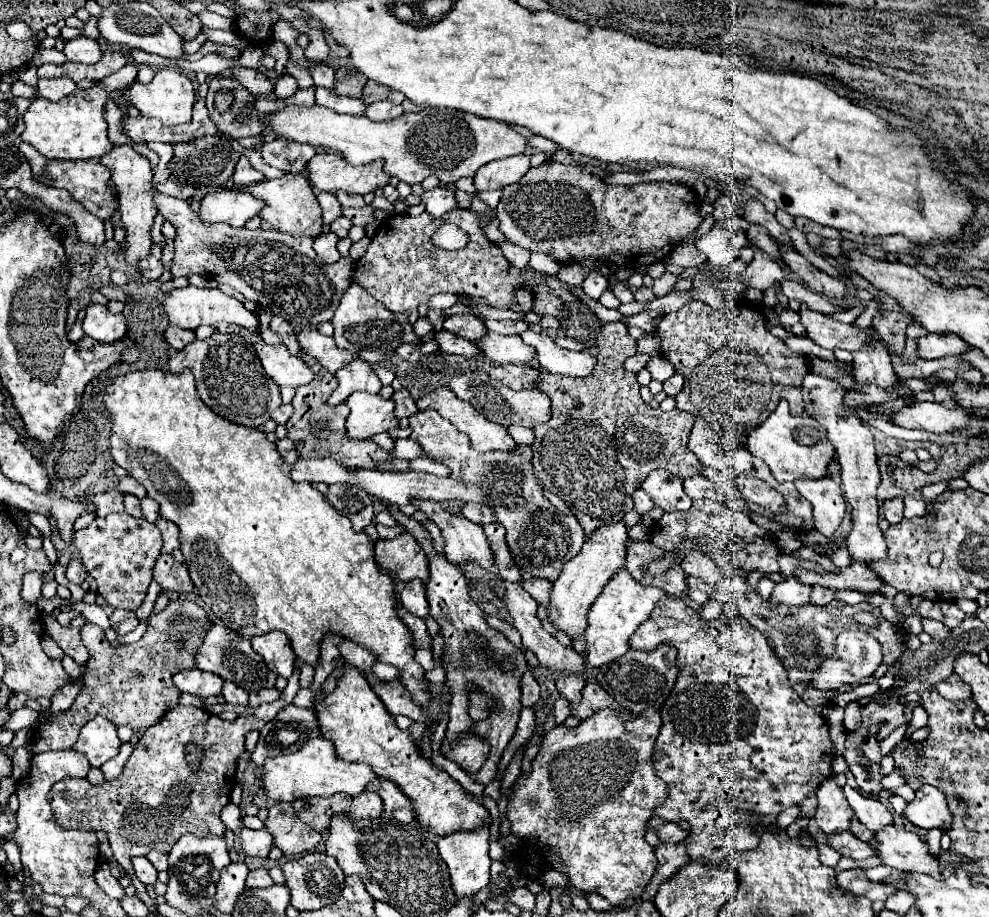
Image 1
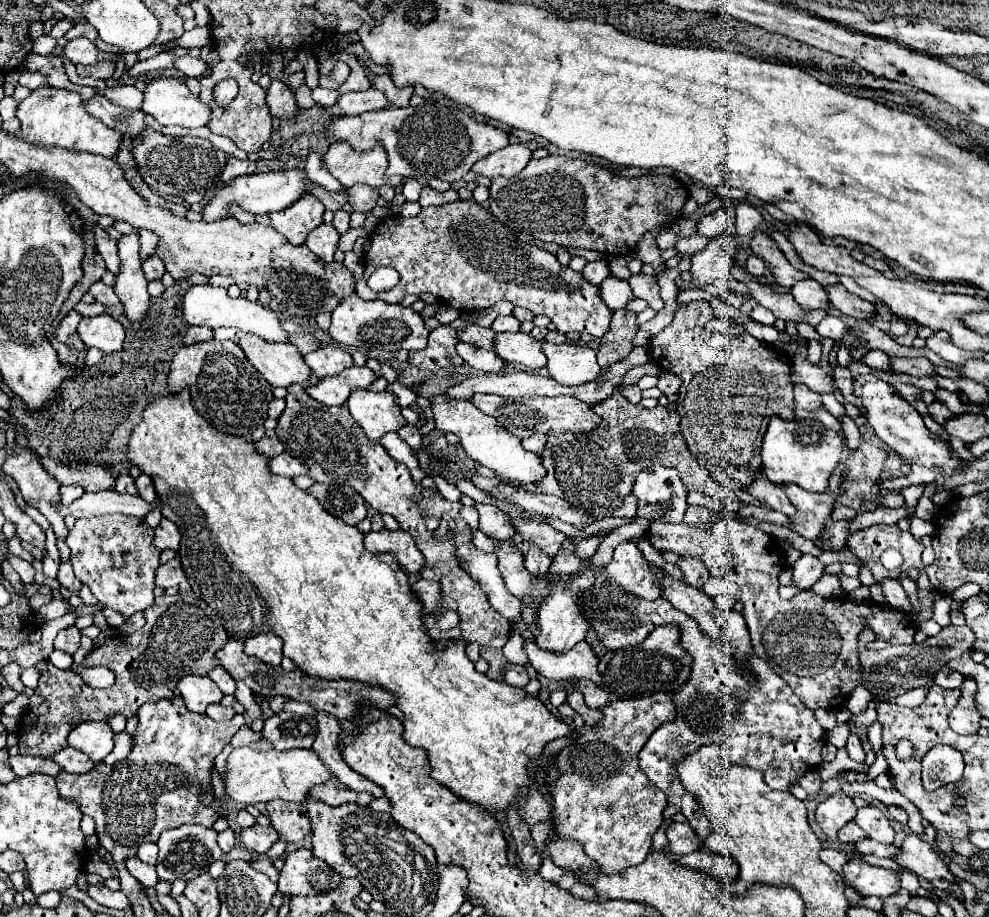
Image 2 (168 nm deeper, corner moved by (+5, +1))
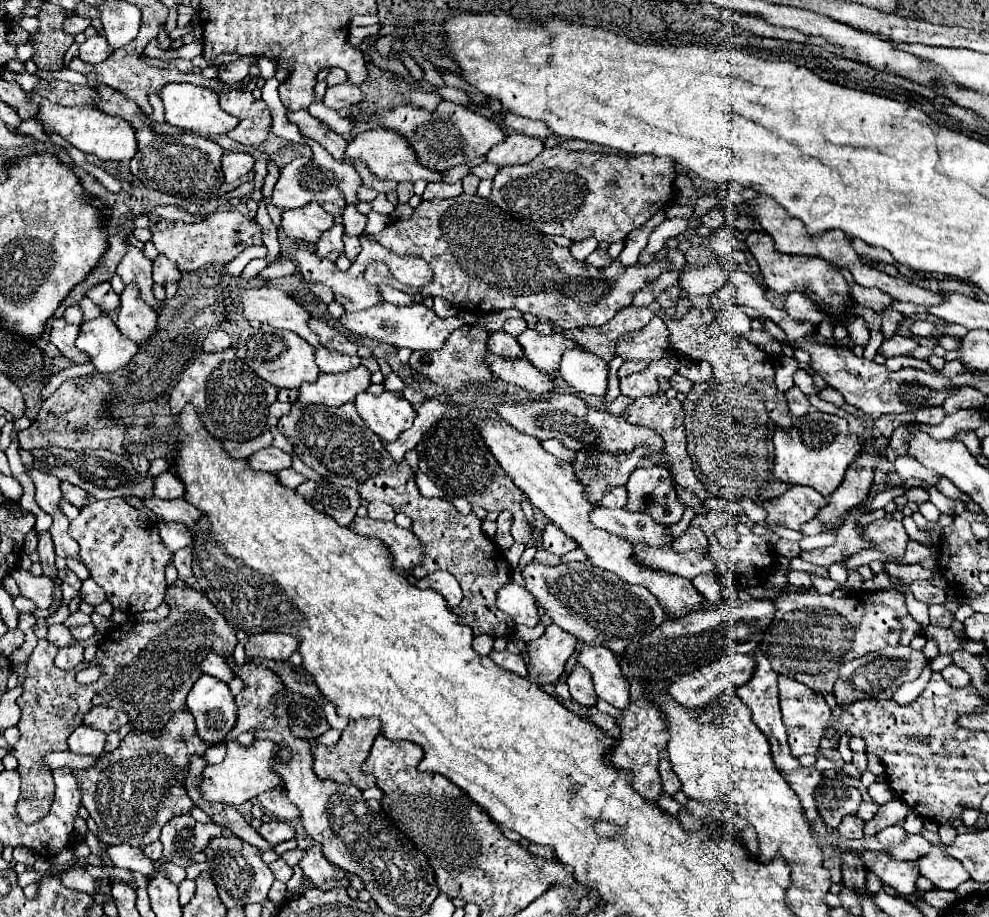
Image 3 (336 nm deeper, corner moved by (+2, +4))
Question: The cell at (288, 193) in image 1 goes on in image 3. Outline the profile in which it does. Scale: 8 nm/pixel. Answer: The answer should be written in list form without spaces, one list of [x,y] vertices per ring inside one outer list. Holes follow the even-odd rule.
[[[308,204],[304,208],[286,210],[282,214],[282,228],[288,238],[318,242],[322,232],[326,232],[334,224],[334,216],[326,214],[326,210],[318,204]]]

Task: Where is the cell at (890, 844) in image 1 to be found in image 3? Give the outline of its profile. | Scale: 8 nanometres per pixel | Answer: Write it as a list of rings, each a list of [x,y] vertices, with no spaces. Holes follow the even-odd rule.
[[[934,848],[932,854],[918,860],[920,874],[926,876],[930,882],[934,882],[940,890],[956,890],[962,882],[970,880],[970,874],[958,860],[952,860],[950,856],[944,856],[938,848]]]

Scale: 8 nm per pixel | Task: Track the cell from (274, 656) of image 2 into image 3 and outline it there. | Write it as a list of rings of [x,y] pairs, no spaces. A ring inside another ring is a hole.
[[[262,632],[250,636],[246,644],[248,658],[270,658],[270,660],[288,660],[292,652],[298,650],[298,638],[278,632]]]

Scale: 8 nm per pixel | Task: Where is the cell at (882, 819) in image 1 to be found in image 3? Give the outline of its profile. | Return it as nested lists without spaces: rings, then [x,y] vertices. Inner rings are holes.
[[[890,826],[890,828],[884,828],[876,834],[878,842],[882,842],[886,848],[894,848],[894,844],[902,844],[902,840],[906,840],[906,830],[902,826]]]

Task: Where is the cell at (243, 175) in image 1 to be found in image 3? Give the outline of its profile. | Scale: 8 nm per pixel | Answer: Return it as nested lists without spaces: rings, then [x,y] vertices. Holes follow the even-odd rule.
[[[230,152],[222,156],[222,172],[226,182],[234,182],[254,168],[254,158],[246,152]]]

